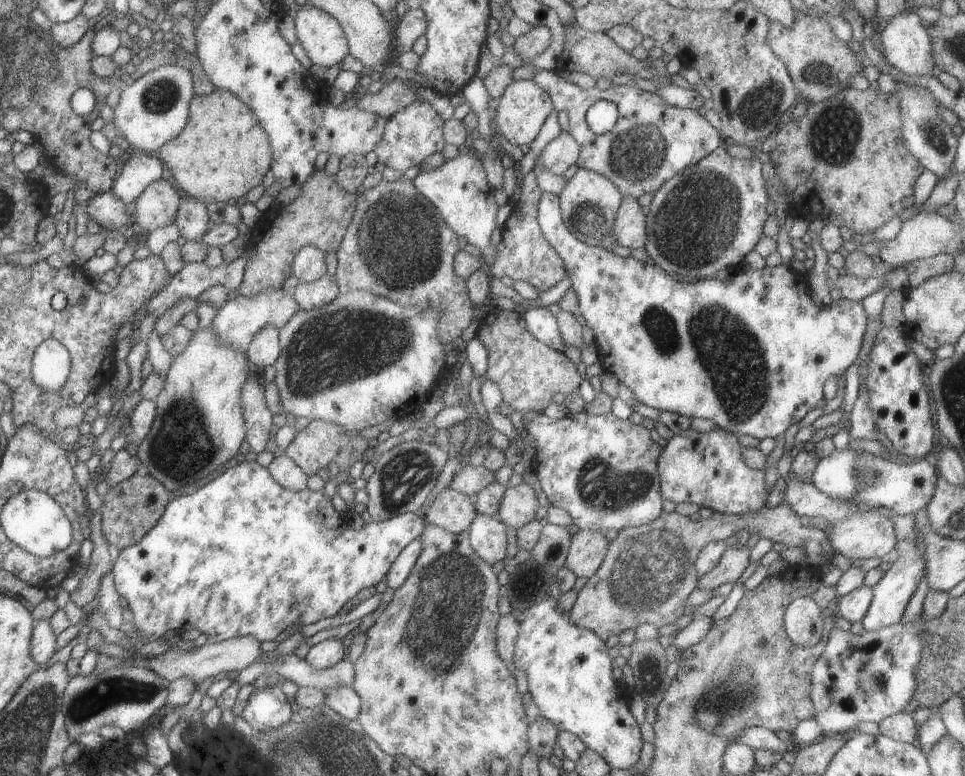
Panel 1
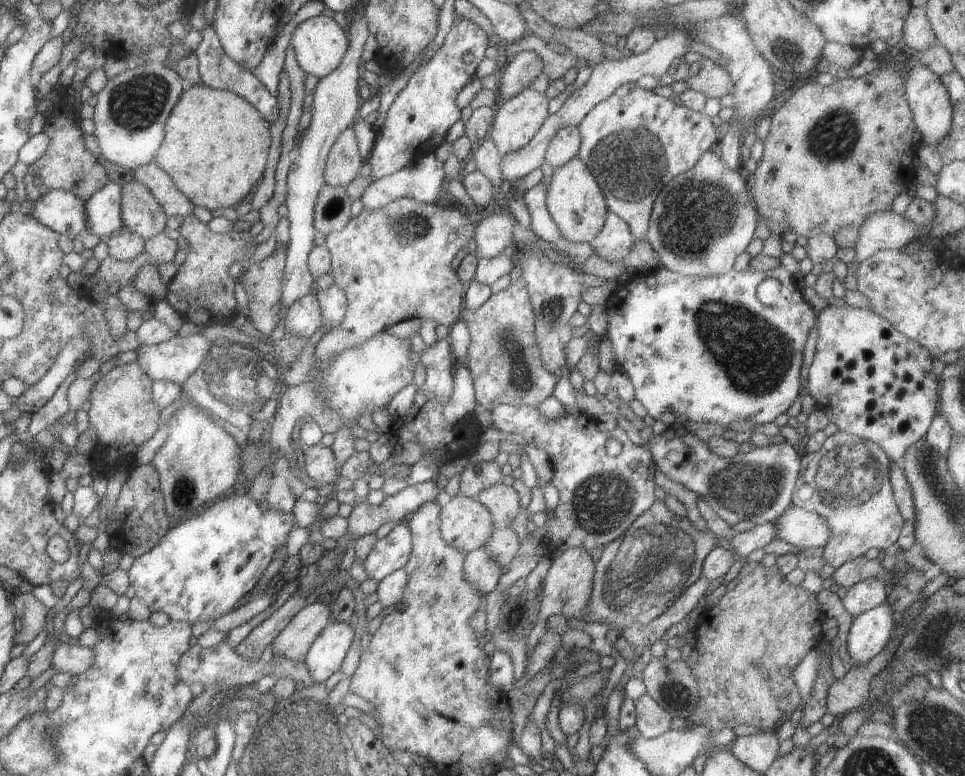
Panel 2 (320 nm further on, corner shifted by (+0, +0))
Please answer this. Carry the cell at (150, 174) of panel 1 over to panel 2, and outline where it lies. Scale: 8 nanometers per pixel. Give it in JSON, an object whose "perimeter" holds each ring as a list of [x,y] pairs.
{"perimeter":[[[121,182],[108,183],[96,190],[84,203],[86,216],[85,232],[107,239],[115,230],[120,230],[123,221],[120,217]]]}

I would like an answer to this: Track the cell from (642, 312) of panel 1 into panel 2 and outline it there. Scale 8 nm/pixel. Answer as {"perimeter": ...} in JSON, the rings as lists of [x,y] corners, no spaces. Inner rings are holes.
{"perimeter":[[[781,265],[764,272],[749,267],[743,270],[731,268],[721,276],[710,277],[684,275],[660,267],[654,272],[631,274],[630,278],[621,282],[605,303],[607,318],[605,337],[611,343],[615,367],[629,377],[634,388],[634,398],[645,407],[647,420],[659,420],[667,428],[677,425],[684,426],[689,420],[698,423],[716,422],[723,426],[727,426],[730,422],[739,422],[739,420],[751,420],[751,422],[763,424],[772,422],[776,416],[785,412],[799,394],[799,384],[801,384],[799,368],[803,362],[801,356],[803,356],[808,334],[815,324],[813,310],[810,303],[805,301],[801,289],[801,285],[798,285],[791,274]],[[763,278],[775,278],[781,284],[783,292],[779,294],[779,302],[775,306],[763,306],[755,296],[755,288]]]}

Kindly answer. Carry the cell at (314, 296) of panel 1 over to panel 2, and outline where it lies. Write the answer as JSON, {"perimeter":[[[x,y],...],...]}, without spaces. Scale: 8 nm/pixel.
{"perimeter":[[[315,294],[303,295],[287,308],[283,321],[284,334],[308,338],[320,328],[322,314]]]}

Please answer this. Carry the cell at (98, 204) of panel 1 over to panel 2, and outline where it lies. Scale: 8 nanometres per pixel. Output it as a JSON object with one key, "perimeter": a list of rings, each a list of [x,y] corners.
{"perimeter":[[[49,189],[32,202],[29,216],[45,228],[69,238],[77,238],[86,230],[84,203],[74,194],[61,189]]]}

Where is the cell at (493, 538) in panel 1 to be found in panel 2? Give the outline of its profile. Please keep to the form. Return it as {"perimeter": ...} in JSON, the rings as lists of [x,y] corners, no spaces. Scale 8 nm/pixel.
{"perimeter":[[[484,546],[465,554],[462,578],[483,597],[483,600],[485,594],[489,594],[496,587],[501,574],[501,567],[490,558]]]}

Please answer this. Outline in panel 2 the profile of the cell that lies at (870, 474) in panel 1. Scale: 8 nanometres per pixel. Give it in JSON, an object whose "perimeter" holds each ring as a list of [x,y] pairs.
{"perimeter":[[[839,430],[826,436],[821,448],[815,452],[806,452],[800,457],[800,473],[795,481],[791,504],[814,512],[825,521],[829,529],[829,538],[822,546],[822,560],[834,569],[847,561],[863,556],[869,548],[885,549],[897,540],[903,518],[891,490],[888,477],[890,462],[878,444]]]}

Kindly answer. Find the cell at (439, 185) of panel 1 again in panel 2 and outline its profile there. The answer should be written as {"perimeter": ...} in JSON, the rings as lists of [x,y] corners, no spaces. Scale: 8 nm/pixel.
{"perimeter":[[[433,152],[424,154],[413,162],[408,168],[399,169],[393,174],[374,179],[367,185],[366,190],[360,195],[362,208],[370,211],[377,211],[382,206],[388,205],[392,200],[407,197],[420,203],[437,203],[451,201],[445,192],[441,190],[441,184],[444,178],[443,163],[433,154]]]}

